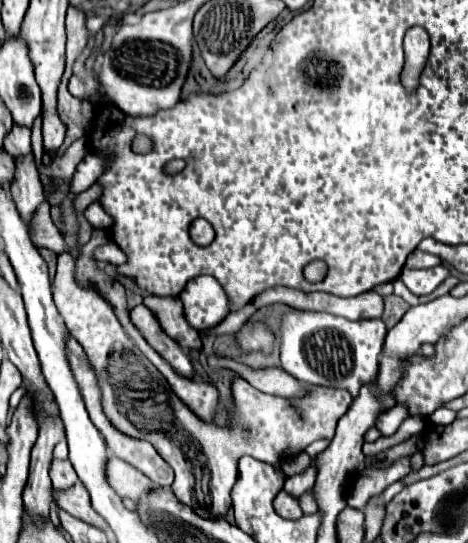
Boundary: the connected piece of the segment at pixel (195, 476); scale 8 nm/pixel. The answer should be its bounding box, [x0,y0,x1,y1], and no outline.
[52,254,352,518]

